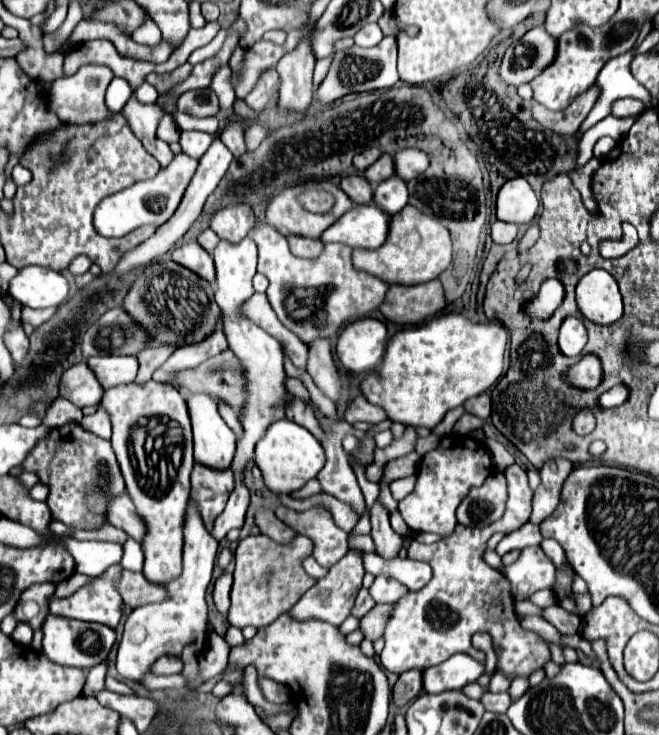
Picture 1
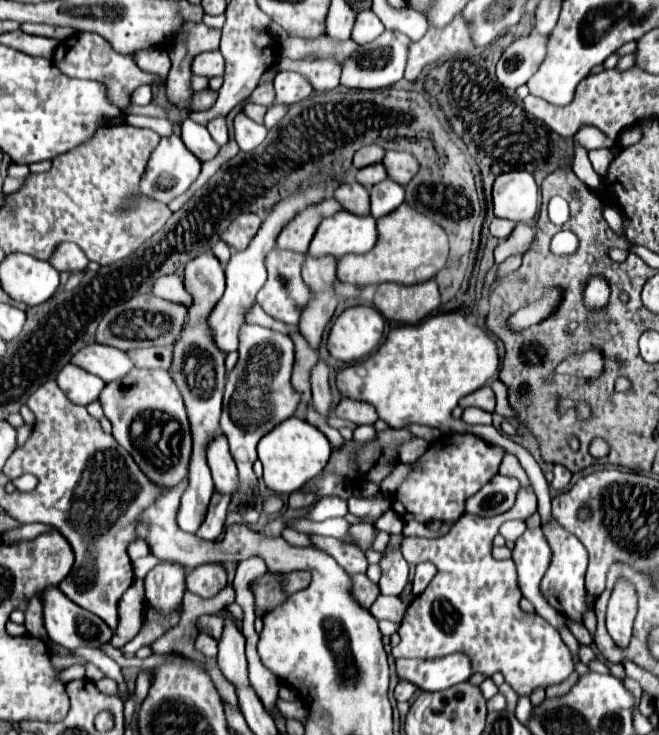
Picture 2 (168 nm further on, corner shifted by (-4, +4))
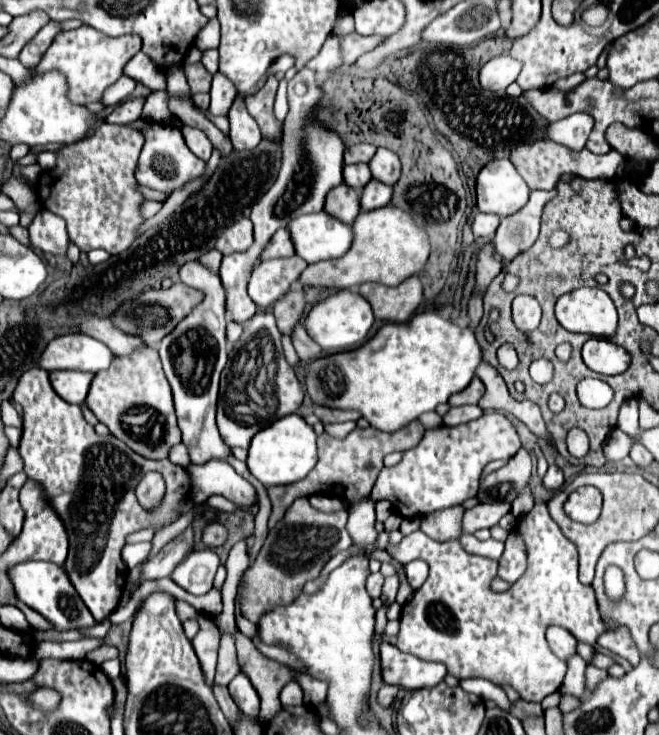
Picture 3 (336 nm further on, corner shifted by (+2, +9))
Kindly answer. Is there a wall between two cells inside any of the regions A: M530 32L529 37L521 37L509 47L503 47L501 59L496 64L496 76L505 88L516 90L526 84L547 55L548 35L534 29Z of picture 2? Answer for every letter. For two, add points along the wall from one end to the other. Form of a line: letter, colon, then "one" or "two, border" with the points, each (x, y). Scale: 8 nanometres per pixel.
A: one

